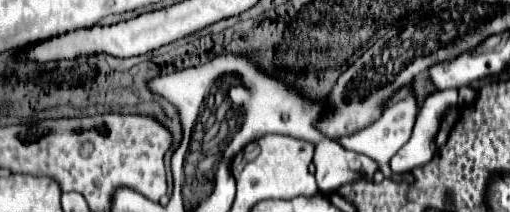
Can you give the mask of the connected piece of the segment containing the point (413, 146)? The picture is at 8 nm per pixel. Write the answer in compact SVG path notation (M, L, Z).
M449 88L443 92L435 92L425 100L409 142L391 158L391 170L395 174L405 174L421 164L427 164L433 158L435 136L439 132L441 120L447 110L457 104L457 96L459 90Z

